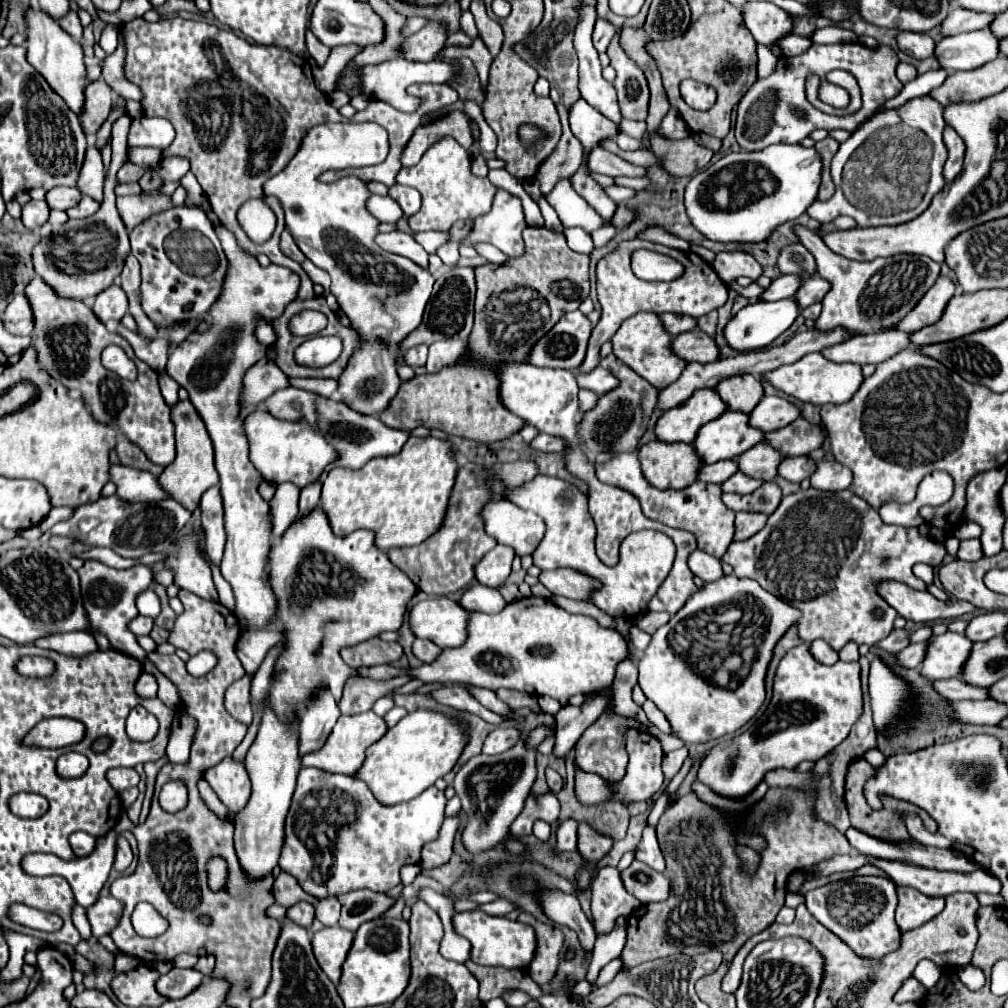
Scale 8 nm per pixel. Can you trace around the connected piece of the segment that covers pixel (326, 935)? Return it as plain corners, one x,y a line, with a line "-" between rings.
339,925
325,927
313,935
313,953
317,957
317,963
335,985
341,979
341,967
353,943
353,935
353,931

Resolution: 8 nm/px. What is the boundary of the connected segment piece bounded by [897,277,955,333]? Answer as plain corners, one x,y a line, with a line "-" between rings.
939,277
937,283
919,301
919,305
897,325
897,329
905,331
905,333
913,333
913,331
919,331
921,327
937,323
937,319
941,319
947,303
953,295
955,295
953,281
947,277

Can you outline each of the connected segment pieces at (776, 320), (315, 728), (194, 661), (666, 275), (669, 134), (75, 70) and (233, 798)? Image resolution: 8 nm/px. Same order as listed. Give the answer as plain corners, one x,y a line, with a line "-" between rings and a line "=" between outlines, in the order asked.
793,297
781,299
781,301
759,301
755,305
743,307
725,327
725,339
733,349
739,351
755,351
767,347
773,339
777,339
785,329
791,327
791,323
799,317
799,305
=
321,691
305,709
297,735
299,735
299,757
319,751
329,737
329,731
339,719
339,707
329,691
=
201,651
197,653
197,657
191,657
187,661
187,671
195,677
209,673
213,667
217,665
217,655
213,655
213,651
=
645,251
645,255
633,255
631,265
633,273
645,281
673,281
685,273
685,267
679,261
651,251
=
671,109
667,113
667,117
661,121
661,125
655,129
655,133
661,135
661,137
667,137
667,139
685,139
685,137
689,137
689,129
687,129
687,125
681,119
677,109
=
39,9
27,11
27,61
45,77
49,87
61,95
61,99
71,107
75,115
81,115
85,95
83,89
87,85
87,71
83,63
83,49
79,43
75,43
49,15
45,15
=
225,757
221,763
217,763
205,773
205,781
233,813
239,813
249,801
251,779
245,763
239,759

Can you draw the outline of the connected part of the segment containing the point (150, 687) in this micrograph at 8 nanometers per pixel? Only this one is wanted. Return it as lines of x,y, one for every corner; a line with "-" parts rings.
143,675
135,685
139,697
157,697
157,679
153,675

